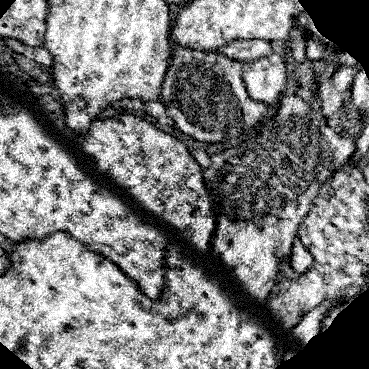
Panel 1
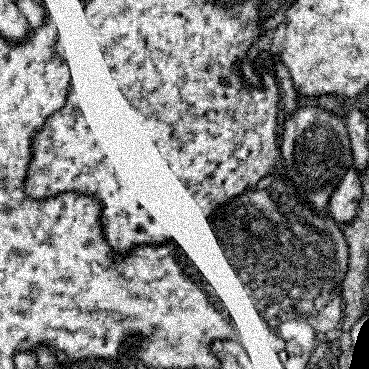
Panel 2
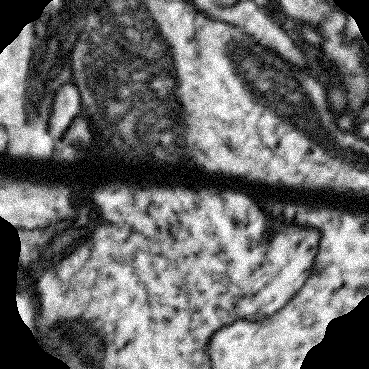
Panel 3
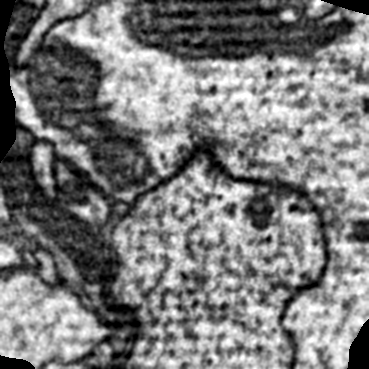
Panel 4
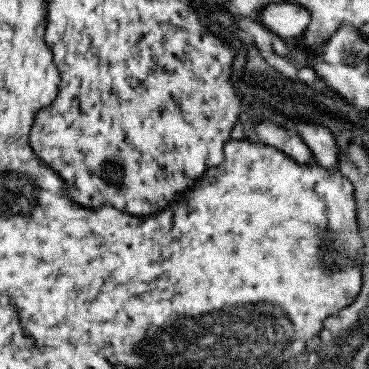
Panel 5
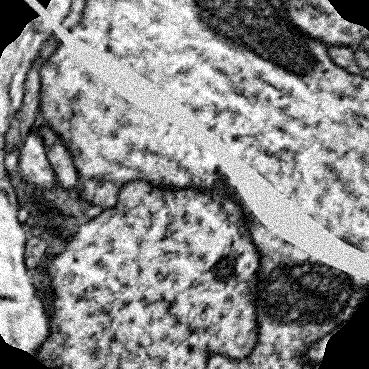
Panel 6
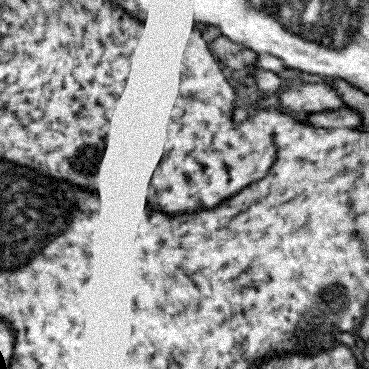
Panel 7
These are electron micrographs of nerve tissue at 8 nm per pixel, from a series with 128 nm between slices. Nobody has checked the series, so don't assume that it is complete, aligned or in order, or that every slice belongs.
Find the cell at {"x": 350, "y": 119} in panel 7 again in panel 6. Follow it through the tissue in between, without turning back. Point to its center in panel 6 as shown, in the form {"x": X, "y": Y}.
{"x": 65, "y": 171}

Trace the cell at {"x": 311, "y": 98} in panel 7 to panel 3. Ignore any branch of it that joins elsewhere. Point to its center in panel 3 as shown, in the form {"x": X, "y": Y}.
{"x": 67, "y": 101}

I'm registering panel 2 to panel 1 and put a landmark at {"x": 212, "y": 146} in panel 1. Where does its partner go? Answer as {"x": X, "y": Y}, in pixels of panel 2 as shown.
{"x": 271, "y": 202}

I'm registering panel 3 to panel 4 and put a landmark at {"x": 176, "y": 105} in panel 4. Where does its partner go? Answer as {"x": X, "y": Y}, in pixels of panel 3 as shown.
{"x": 215, "y": 143}

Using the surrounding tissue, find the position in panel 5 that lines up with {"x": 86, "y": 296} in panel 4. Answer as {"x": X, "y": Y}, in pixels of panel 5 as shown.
{"x": 248, "y": 49}

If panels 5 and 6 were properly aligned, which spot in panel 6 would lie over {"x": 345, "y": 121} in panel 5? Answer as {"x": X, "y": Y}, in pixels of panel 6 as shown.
{"x": 4, "y": 146}

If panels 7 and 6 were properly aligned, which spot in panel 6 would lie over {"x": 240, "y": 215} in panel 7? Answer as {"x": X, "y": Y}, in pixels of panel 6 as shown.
{"x": 192, "y": 148}

